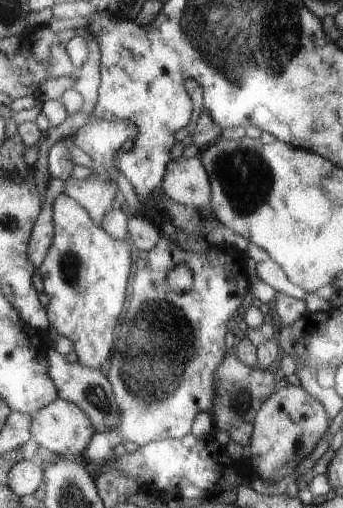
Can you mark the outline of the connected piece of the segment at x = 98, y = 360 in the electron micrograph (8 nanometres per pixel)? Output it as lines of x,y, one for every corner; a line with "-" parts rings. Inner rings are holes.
59,193
50,205
52,216
52,237
50,245
40,265
35,266
35,273
42,279
43,293
48,298
46,315
50,331
70,339
77,362
82,367
99,369
100,365
110,357
114,345
118,315
126,301
126,281
130,273
131,245
110,237
99,225
94,225
92,219
82,206
64,193

